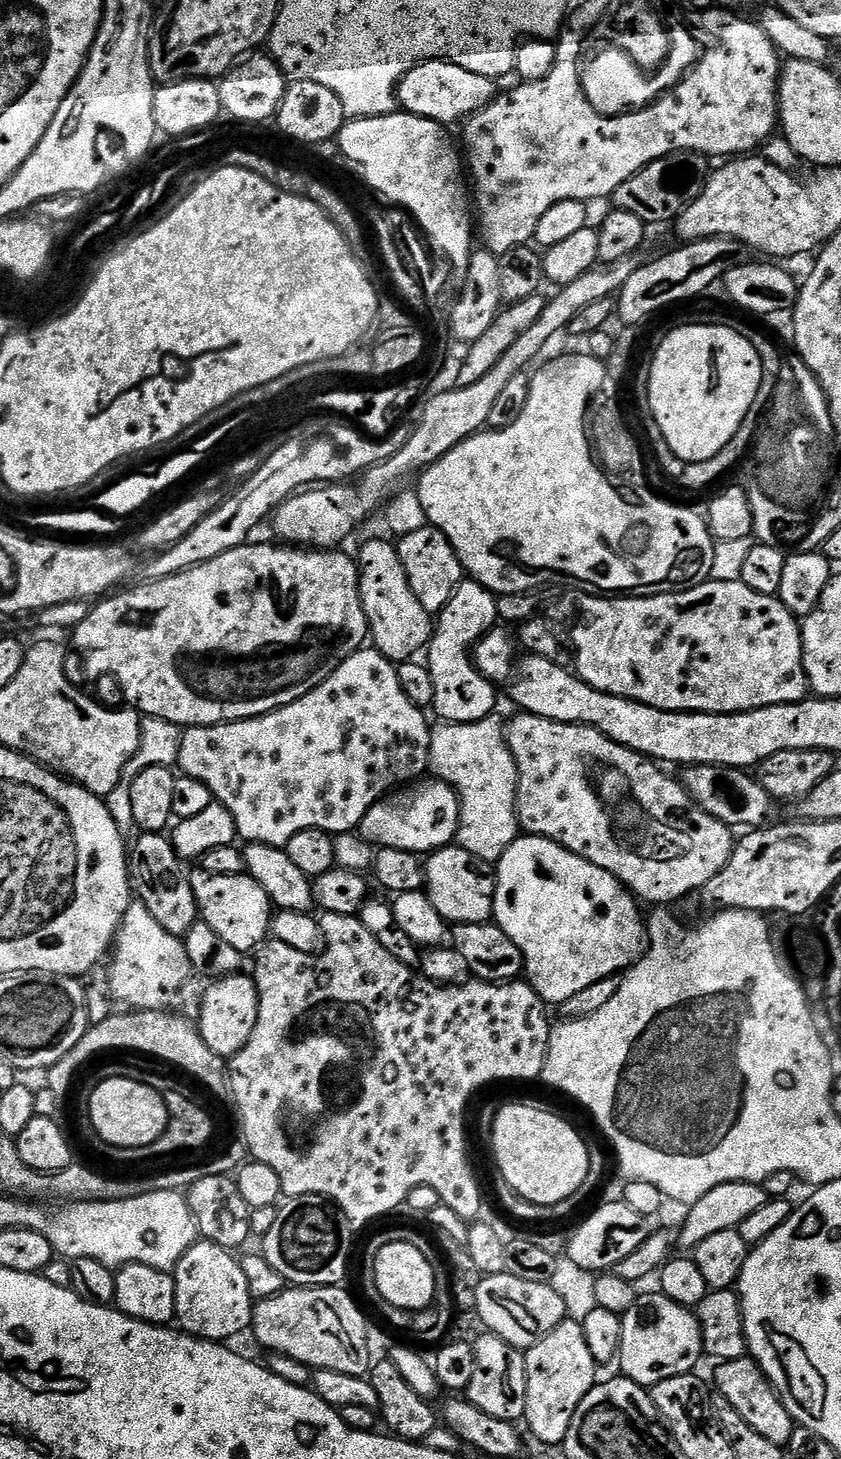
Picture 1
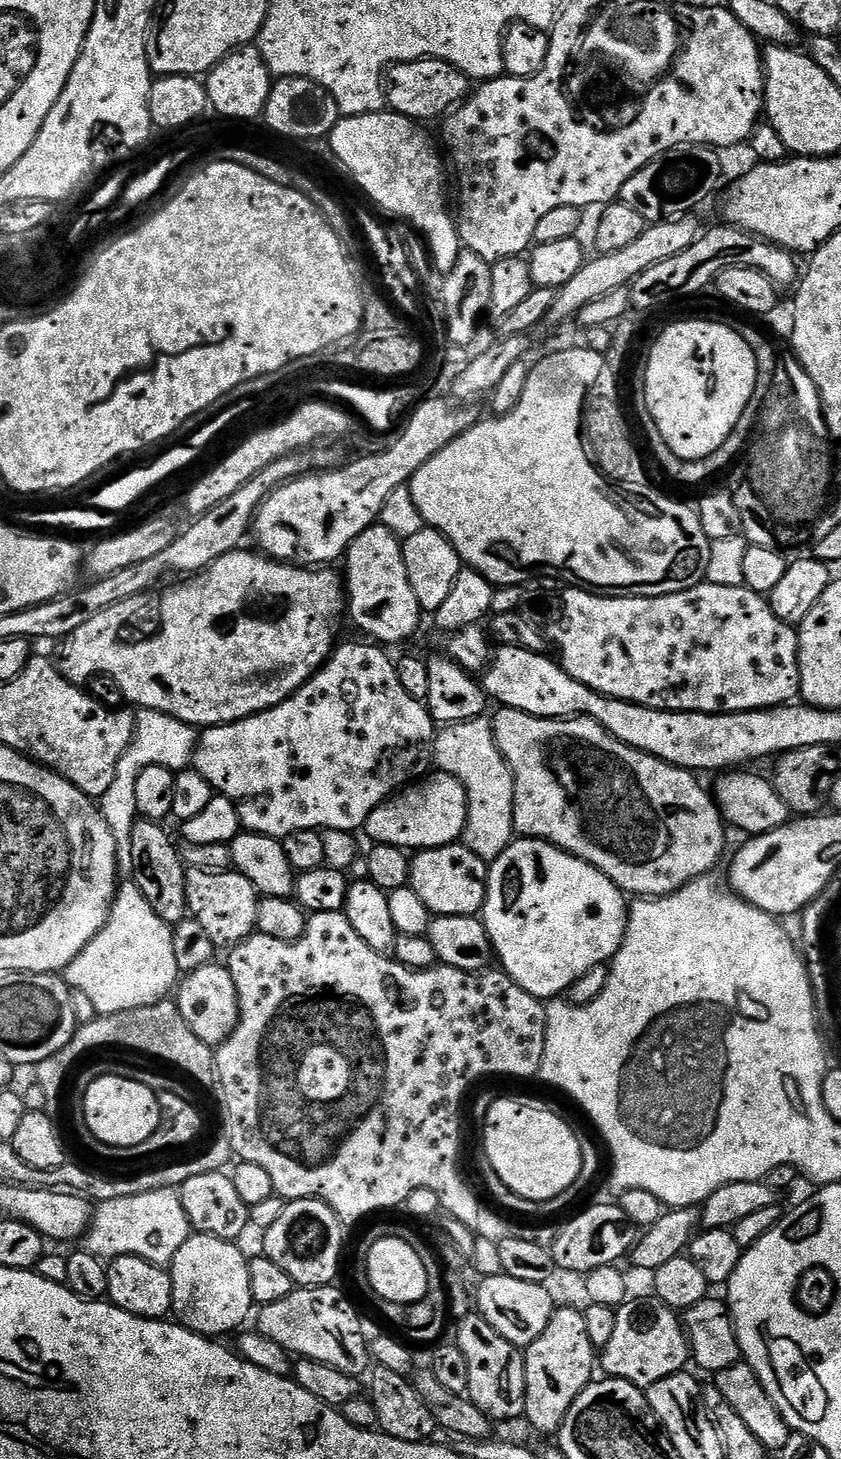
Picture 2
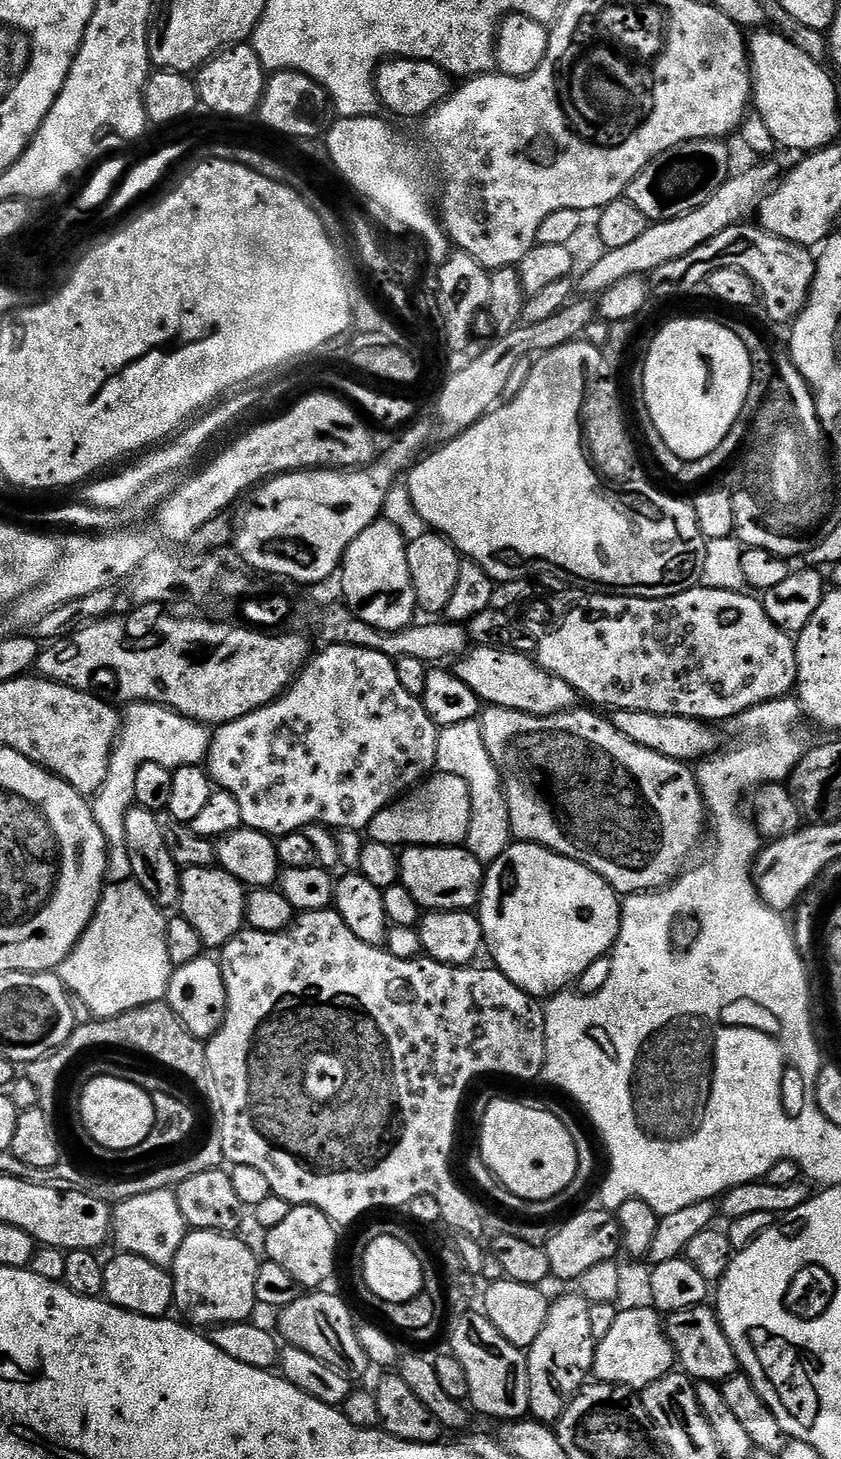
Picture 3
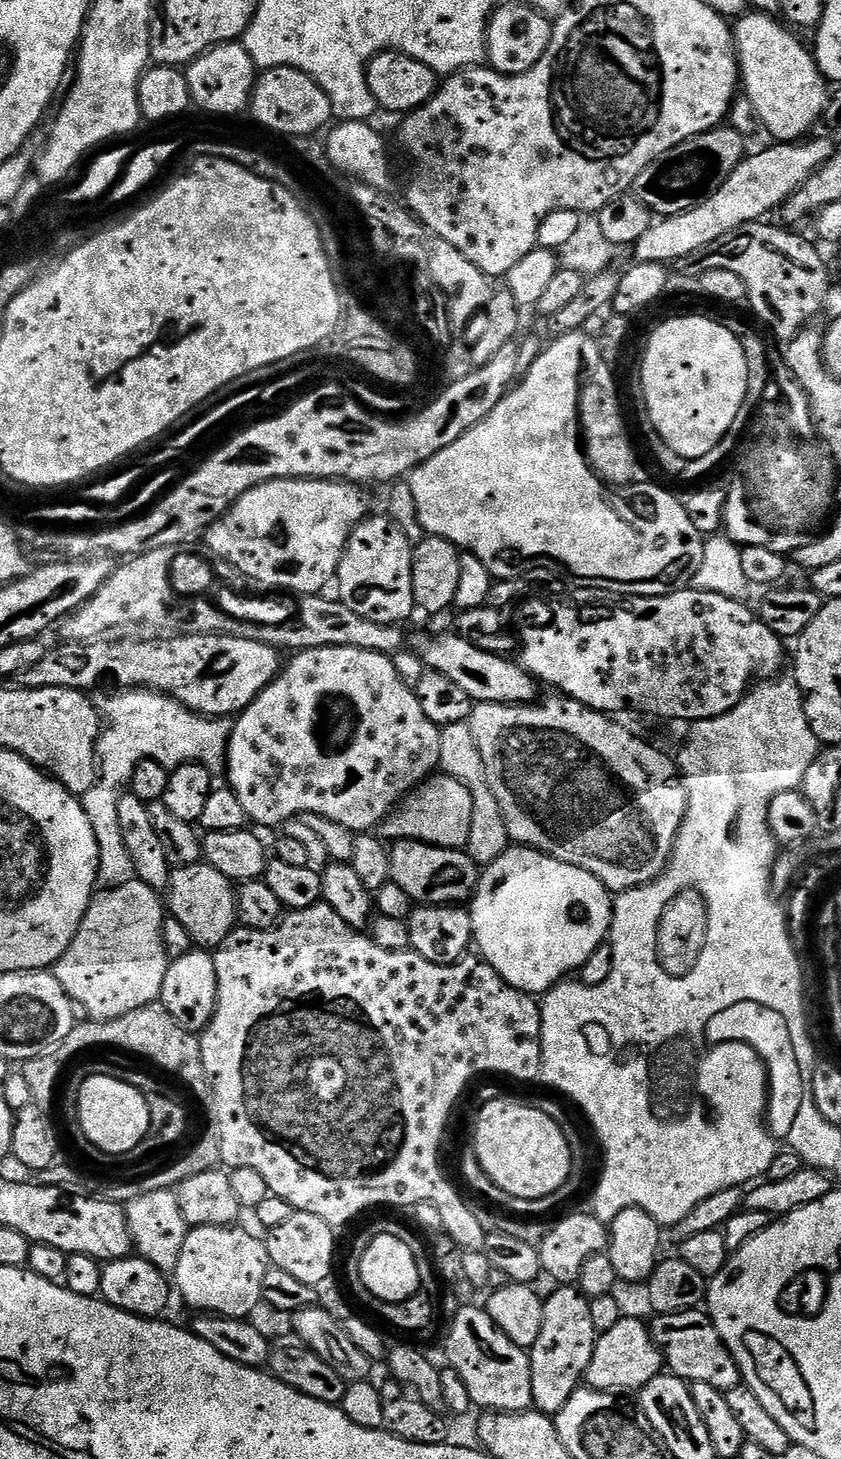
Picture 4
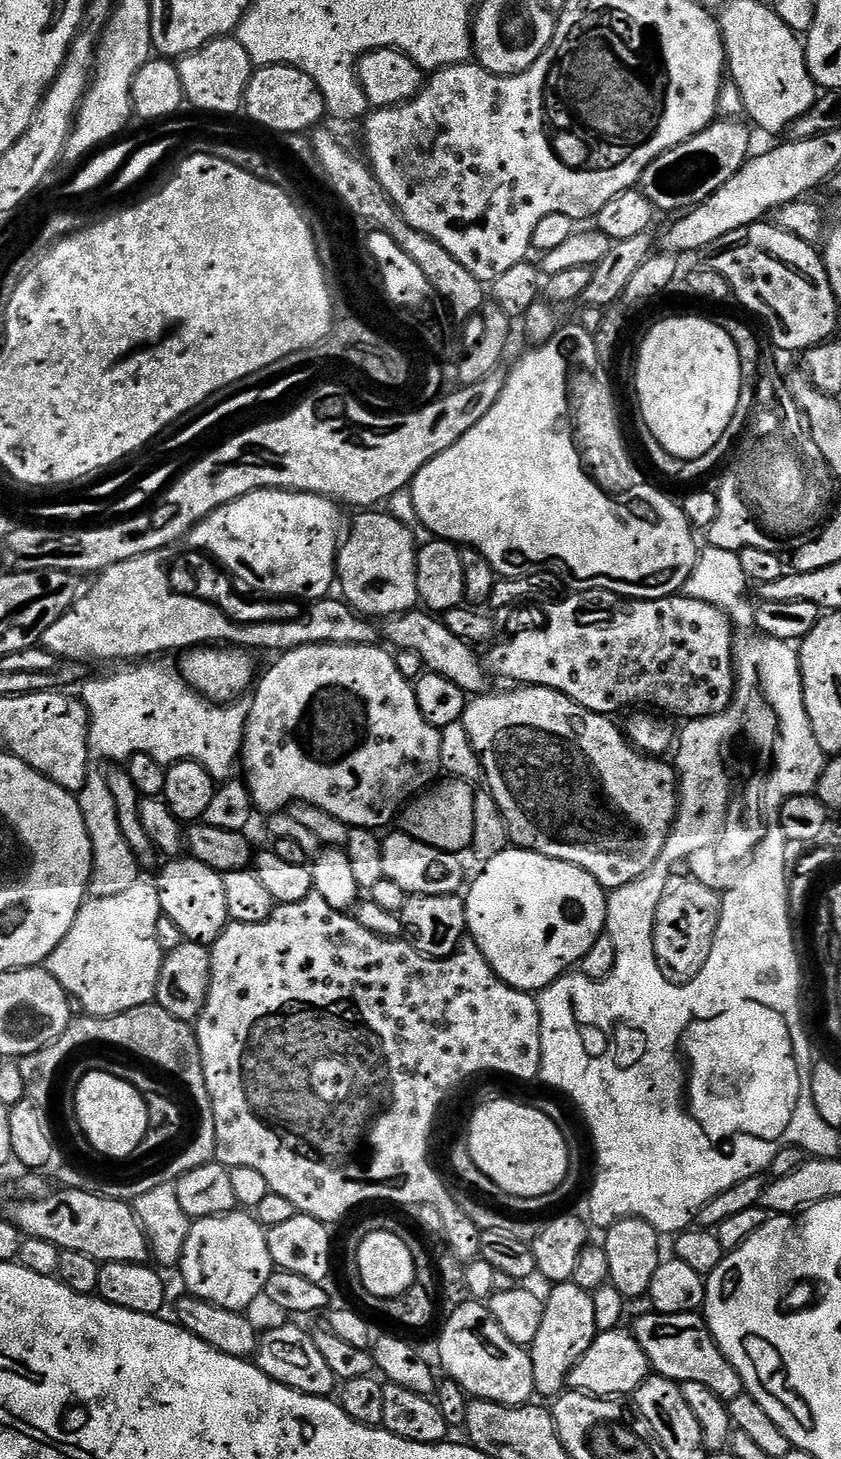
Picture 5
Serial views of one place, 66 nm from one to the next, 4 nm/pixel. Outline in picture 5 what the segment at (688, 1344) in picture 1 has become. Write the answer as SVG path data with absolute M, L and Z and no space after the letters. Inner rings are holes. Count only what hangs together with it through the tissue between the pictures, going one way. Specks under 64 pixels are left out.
M618 1327L613 1332L601 1332L597 1335L590 1350L586 1350L586 1354L582 1354L580 1361L570 1370L567 1387L593 1396L624 1398L627 1392L628 1395L635 1393L649 1375L648 1355L631 1331Z

